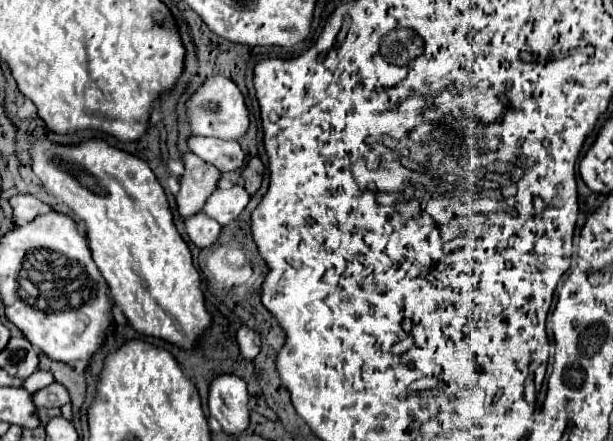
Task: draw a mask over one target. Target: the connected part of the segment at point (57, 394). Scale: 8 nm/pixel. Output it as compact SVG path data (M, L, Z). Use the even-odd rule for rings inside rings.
M53 382L49 388L43 388L39 392L33 394L33 402L37 404L37 408L61 408L63 404L69 404L69 392L63 384Z

